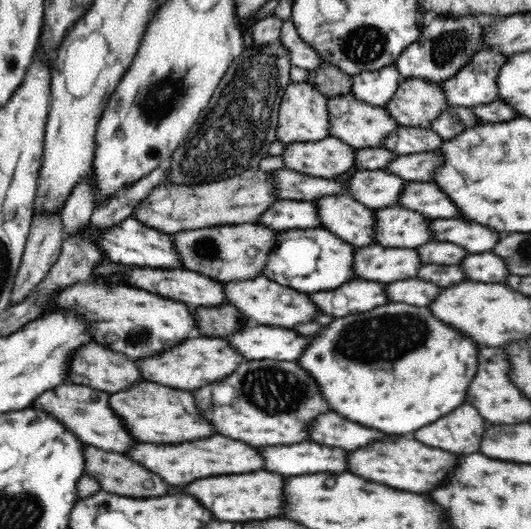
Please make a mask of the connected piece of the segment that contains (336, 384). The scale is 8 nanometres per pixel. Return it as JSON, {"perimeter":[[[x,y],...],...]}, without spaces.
{"perimeter":[[[390,302],[390,304],[374,308],[370,312],[360,312],[360,314],[354,314],[354,316],[336,318],[336,322],[326,326],[326,330],[320,336],[312,336],[312,344],[302,354],[302,362],[300,364],[304,366],[304,370],[308,370],[322,384],[328,402],[332,404],[332,408],[338,414],[342,414],[342,416],[346,416],[346,418],[350,418],[354,422],[360,422],[360,424],[364,424],[368,428],[376,428],[376,430],[382,430],[382,432],[388,432],[388,434],[406,434],[406,432],[414,432],[414,430],[426,426],[428,422],[436,422],[438,418],[442,418],[442,416],[450,414],[452,410],[456,410],[458,406],[462,406],[462,402],[468,404],[466,402],[468,390],[472,388],[472,380],[476,380],[476,374],[480,370],[480,346],[472,338],[464,336],[460,330],[452,328],[450,324],[446,324],[438,316],[434,316],[430,308]]]}

